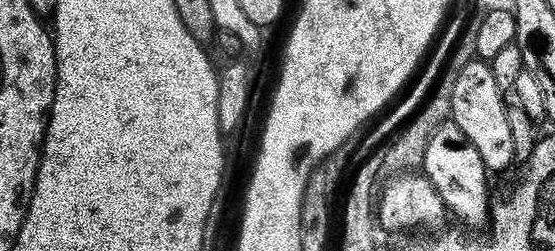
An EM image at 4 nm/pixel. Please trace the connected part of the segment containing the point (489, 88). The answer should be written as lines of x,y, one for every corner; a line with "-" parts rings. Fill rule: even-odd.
474,60
458,72
458,80
454,80
451,121
466,132
466,140
470,140
478,156
482,156
485,170
504,170
511,162
517,161
514,140
510,137
510,124
506,121
504,93
498,88
498,80
494,80
494,72
487,61

